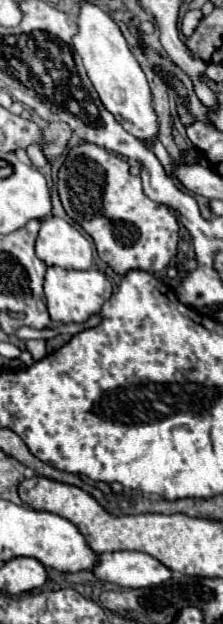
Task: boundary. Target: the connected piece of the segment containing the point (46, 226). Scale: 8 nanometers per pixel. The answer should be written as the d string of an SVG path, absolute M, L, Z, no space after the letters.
M47 217L41 221L35 253L45 265L57 265L63 269L93 267L93 245L89 239L59 217Z

